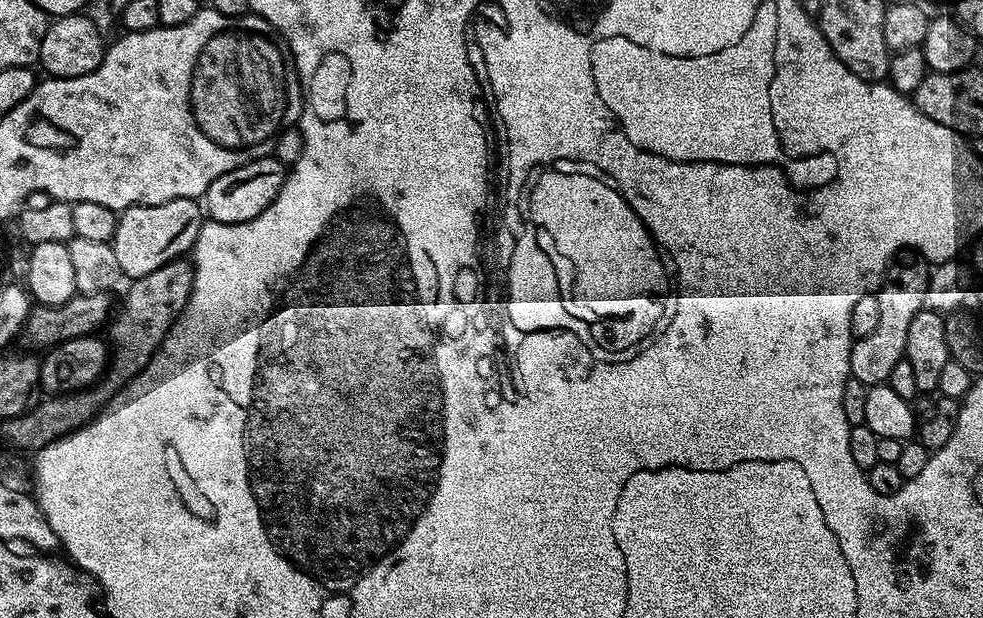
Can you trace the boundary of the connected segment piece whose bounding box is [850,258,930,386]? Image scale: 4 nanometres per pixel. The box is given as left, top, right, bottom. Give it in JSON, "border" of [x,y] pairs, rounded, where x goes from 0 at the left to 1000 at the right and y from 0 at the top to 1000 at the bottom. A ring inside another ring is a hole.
{"border":[[[931,417],[925,427],[908,426],[896,458],[891,481],[893,482],[893,529],[889,540],[881,540],[881,547],[871,550],[865,573],[866,613],[881,623],[897,621],[905,612],[905,599],[921,581],[922,540],[926,534],[926,521],[930,508],[941,503],[942,463],[944,461],[945,422]]]}

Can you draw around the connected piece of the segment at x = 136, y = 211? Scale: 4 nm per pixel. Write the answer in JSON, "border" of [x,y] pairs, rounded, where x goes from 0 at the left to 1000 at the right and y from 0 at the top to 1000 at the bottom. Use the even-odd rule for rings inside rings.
{"border":[[[177,320],[164,330],[138,330],[127,337],[118,353],[114,403],[120,417],[123,442],[131,455],[144,450],[161,430],[182,421],[199,400],[203,369],[210,359],[210,345],[199,324]]]}

